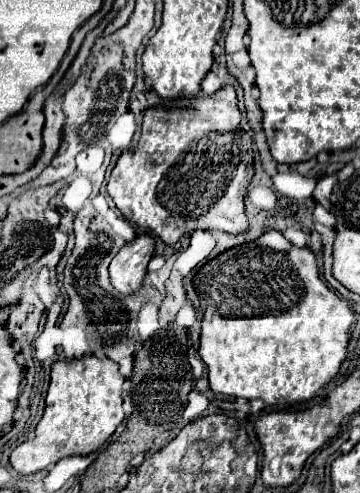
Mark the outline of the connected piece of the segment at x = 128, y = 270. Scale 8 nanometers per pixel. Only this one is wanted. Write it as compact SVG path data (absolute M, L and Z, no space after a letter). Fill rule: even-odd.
M139 234L131 242L127 242L111 260L109 266L111 284L121 294L137 292L141 288L147 264L153 254L155 254L155 240L151 234Z

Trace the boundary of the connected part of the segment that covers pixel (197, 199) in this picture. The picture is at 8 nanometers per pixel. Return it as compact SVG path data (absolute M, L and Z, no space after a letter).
M221 86L215 94L199 94L175 104L155 104L145 110L143 128L137 144L125 150L107 182L107 192L123 212L139 228L159 236L165 244L175 244L193 230L221 230L229 234L247 232L245 194L253 178L253 138L241 130L241 112L233 86Z

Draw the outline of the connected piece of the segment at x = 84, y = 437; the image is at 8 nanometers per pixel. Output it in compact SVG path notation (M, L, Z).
M81 356L73 360L57 360L51 368L45 414L35 428L35 436L27 438L11 452L11 466L27 476L49 464L57 464L61 458L91 454L103 446L125 416L121 408L123 380L119 366L109 358Z

